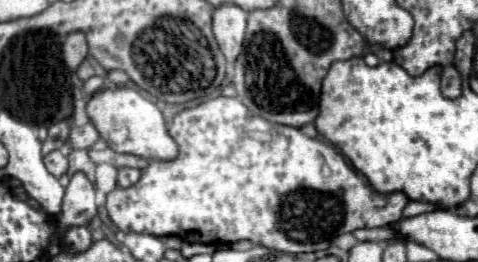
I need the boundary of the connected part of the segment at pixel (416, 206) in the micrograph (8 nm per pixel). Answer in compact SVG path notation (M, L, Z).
M408 202L408 206L404 208L404 218L410 218L410 216L418 216L418 214L424 214L424 212L430 212L432 208L436 208L436 206L432 206L432 204L424 204L424 202Z

